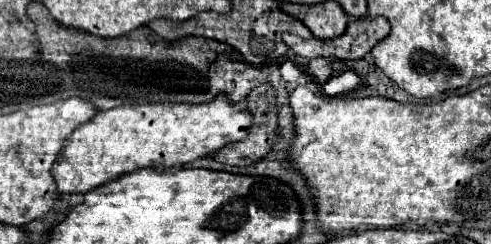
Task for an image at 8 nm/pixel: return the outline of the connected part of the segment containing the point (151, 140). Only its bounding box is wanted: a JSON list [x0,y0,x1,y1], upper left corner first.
[51,95,251,193]

